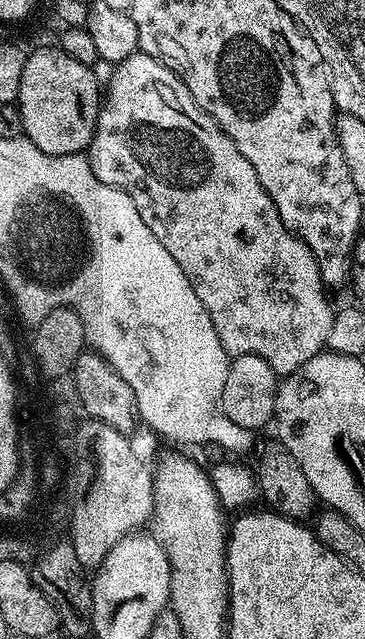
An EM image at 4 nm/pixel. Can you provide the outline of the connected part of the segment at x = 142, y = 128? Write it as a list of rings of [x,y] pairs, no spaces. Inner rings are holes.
[[[139,51],[119,62],[113,69],[116,70],[113,71],[108,85],[106,81],[106,96],[100,107],[92,141],[86,150],[86,156],[94,175],[98,175],[98,179],[102,179],[102,183],[110,183],[110,187],[118,187],[122,191],[126,191],[126,195],[130,195],[134,207],[138,207],[138,215],[142,215],[142,223],[146,223],[146,227],[150,227],[150,231],[154,231],[158,243],[162,243],[162,247],[166,247],[166,251],[170,251],[174,263],[178,263],[178,267],[182,267],[186,279],[190,279],[190,287],[194,287],[194,295],[198,295],[198,299],[202,299],[202,307],[206,307],[206,311],[214,323],[214,331],[218,331],[218,339],[229,355],[232,357],[258,355],[262,359],[266,359],[266,363],[270,363],[270,367],[277,375],[287,375],[298,371],[302,367],[302,363],[325,352],[334,312],[334,305],[328,302],[327,295],[329,296],[329,294],[326,292],[324,281],[320,278],[318,263],[314,259],[314,255],[282,223],[270,195],[266,195],[262,183],[258,183],[258,175],[254,172],[254,167],[250,167],[246,155],[242,155],[242,151],[238,151],[238,147],[234,147],[230,135],[226,135],[226,131],[222,131],[218,127],[215,119],[206,115],[206,111],[202,111],[202,107],[198,107],[198,103],[194,103],[194,95],[190,95],[186,83],[176,72],[163,65],[158,59]]]

